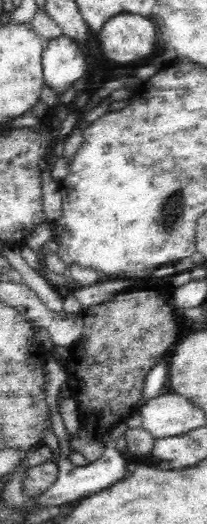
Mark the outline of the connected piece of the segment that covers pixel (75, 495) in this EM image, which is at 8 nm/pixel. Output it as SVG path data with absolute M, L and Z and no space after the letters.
M111 436L104 437L105 451L102 452L100 459L94 463L87 463L85 466L76 466L68 459L69 453L64 449L61 451L60 459L57 465L59 466L57 480L36 497L36 504L38 506L64 505L64 503L72 503L72 501L81 500L95 493L101 492L103 489L109 488L113 483L120 481L129 473L126 470L126 459L121 451L116 449L115 442Z

